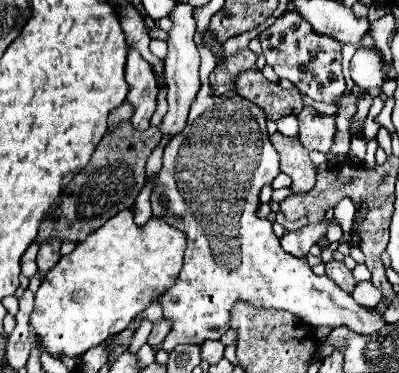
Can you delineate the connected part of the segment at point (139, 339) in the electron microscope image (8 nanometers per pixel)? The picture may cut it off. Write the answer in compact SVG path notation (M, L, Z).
M142 319L142 323L140 323L140 327L134 331L132 343L130 343L130 347L128 347L132 353L136 353L136 351L146 343L146 339L148 339L148 335L150 335L150 329L152 329L152 323L150 323L148 319Z

